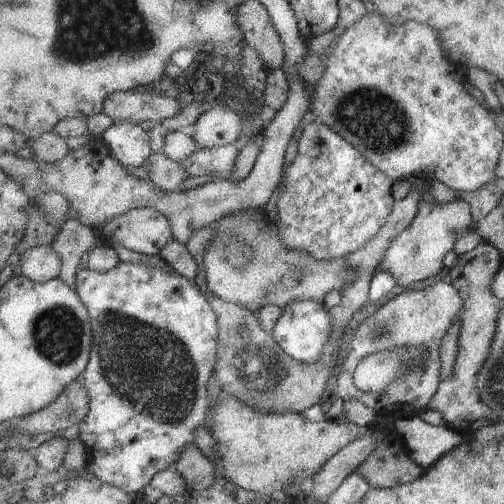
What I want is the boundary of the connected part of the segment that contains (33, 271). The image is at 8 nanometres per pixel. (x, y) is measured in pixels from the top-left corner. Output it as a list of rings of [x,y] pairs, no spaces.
[[[51,245],[37,246],[21,254],[17,272],[35,283],[60,278],[63,262]]]

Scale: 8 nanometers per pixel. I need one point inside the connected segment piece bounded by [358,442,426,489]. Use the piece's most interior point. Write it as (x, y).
(385, 470)

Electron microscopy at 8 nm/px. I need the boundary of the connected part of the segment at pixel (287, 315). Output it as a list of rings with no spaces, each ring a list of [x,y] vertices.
[[[304,299],[291,302],[288,306],[282,308],[280,320],[275,326],[274,339],[287,351],[287,354],[298,359],[303,364],[319,364],[325,350],[327,342],[331,340],[331,334],[334,332],[330,310],[320,301],[314,299]]]

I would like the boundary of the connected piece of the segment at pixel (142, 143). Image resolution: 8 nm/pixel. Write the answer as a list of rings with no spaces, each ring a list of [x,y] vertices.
[[[128,121],[114,122],[101,134],[107,148],[121,165],[145,165],[154,154],[146,126]]]

